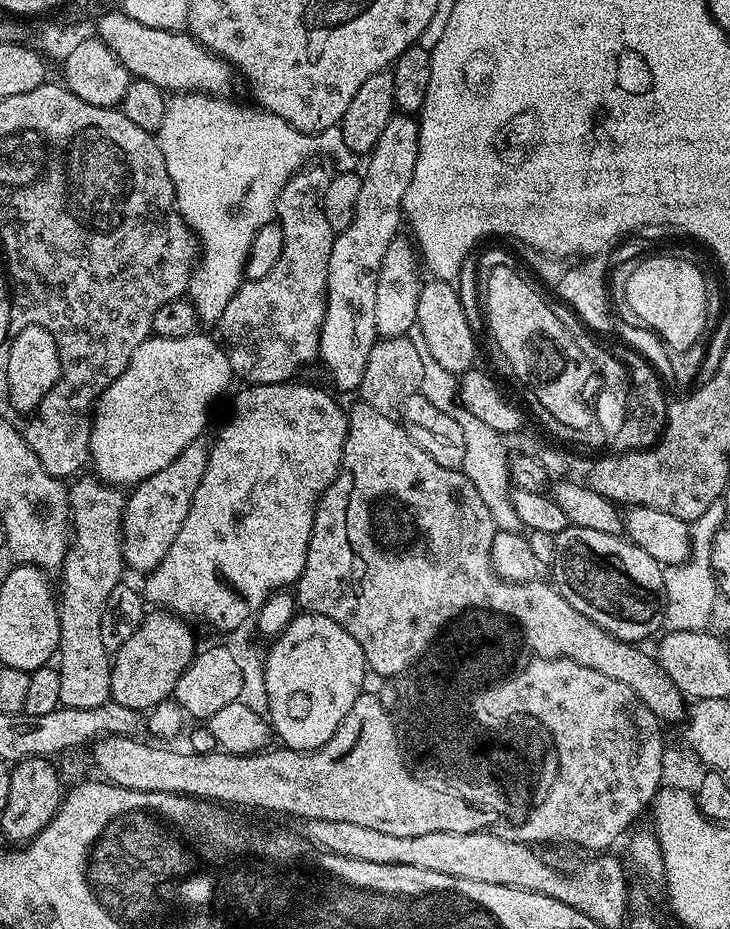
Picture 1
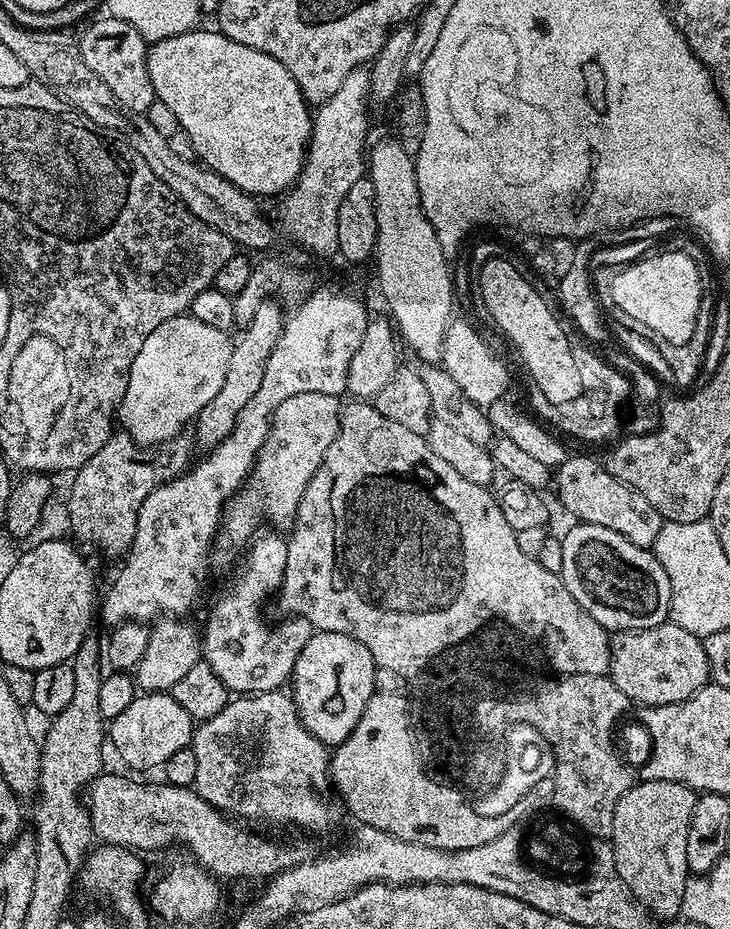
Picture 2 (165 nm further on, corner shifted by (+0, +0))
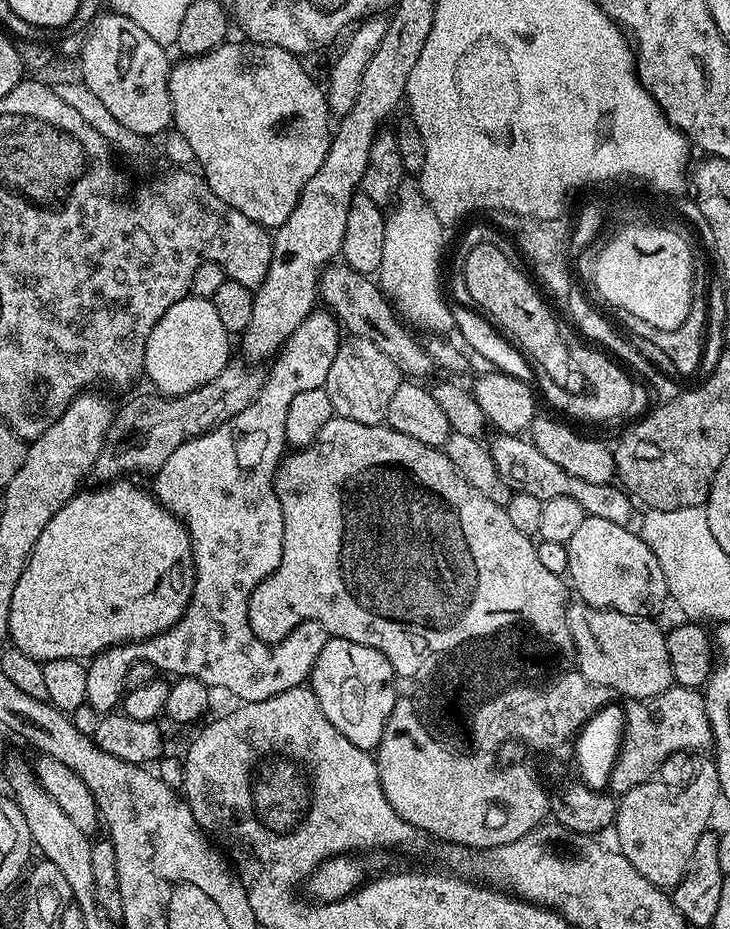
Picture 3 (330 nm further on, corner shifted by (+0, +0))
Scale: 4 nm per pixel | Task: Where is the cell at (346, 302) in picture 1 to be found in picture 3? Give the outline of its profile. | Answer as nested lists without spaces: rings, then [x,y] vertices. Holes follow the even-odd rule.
[[[312,311],[306,322],[302,322],[302,326],[298,326],[298,330],[294,330],[291,338],[284,343],[271,365],[273,368],[264,376],[260,393],[256,395],[254,402],[250,402],[250,406],[246,406],[246,410],[242,410],[242,414],[234,414],[234,418],[219,424],[205,436],[182,442],[182,446],[178,446],[178,450],[174,450],[174,454],[170,454],[170,458],[166,458],[166,462],[162,462],[160,469],[151,477],[152,495],[167,512],[183,522],[188,532],[196,563],[196,585],[183,618],[167,632],[148,640],[121,644],[118,648],[107,648],[105,652],[100,652],[87,661],[86,702],[97,714],[111,713],[121,703],[126,691],[126,670],[130,670],[134,662],[150,662],[157,673],[167,674],[172,678],[198,678],[198,682],[207,684],[209,689],[221,688],[222,691],[237,696],[237,701],[240,702],[265,700],[274,694],[299,688],[311,677],[314,662],[318,662],[322,646],[326,646],[330,639],[328,631],[318,622],[307,620],[280,643],[263,644],[248,625],[248,603],[252,591],[266,577],[274,574],[278,562],[282,562],[284,515],[276,497],[274,481],[276,469],[280,467],[280,461],[286,452],[286,410],[290,410],[294,394],[324,386],[342,343],[340,321],[331,311],[320,311]]]

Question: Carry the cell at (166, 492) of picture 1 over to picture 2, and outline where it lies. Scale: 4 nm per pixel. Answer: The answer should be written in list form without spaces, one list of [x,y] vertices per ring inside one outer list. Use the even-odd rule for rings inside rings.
[[[261,299],[256,305],[254,314],[243,327],[241,332],[244,333],[240,337],[238,335],[235,337],[230,362],[226,365],[226,379],[223,380],[218,394],[214,394],[214,398],[210,398],[206,406],[202,406],[194,421],[194,444],[199,451],[201,448],[201,453],[211,452],[227,438],[230,430],[234,430],[234,422],[238,422],[238,414],[242,414],[246,402],[254,398],[258,385],[266,375],[266,361],[270,359],[274,346],[278,346],[278,338],[284,329],[285,319],[285,309],[275,299]]]

